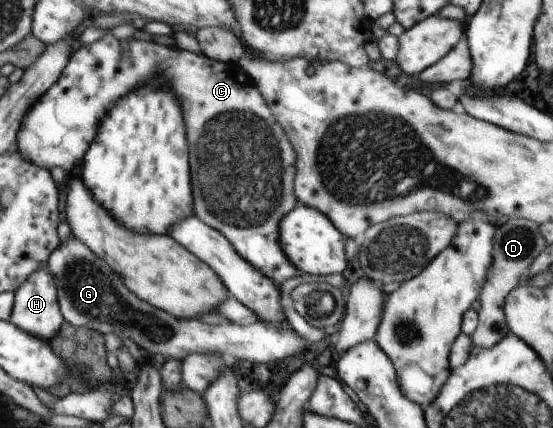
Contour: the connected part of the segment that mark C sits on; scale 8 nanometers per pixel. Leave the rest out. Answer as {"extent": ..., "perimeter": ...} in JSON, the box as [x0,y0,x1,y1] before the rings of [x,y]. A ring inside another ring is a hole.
{"extent":[16,34,298,287],"perimeter":[[[113,34],[90,44],[77,44],[58,81],[26,112],[17,133],[16,151],[42,169],[50,171],[60,167],[68,173],[78,165],[78,161],[85,158],[109,109],[119,99],[156,77],[162,77],[169,82],[169,87],[184,113],[186,135],[190,145],[194,215],[227,237],[240,257],[257,270],[263,271],[264,275],[280,287],[284,281],[294,277],[298,270],[282,251],[278,233],[281,219],[298,203],[295,196],[296,154],[262,94],[237,62],[219,62],[202,53],[195,54],[178,47],[167,47],[134,37],[123,41],[115,38]],[[196,125],[202,127],[200,137],[196,137]],[[238,201],[244,201],[244,205],[238,207]]]}

